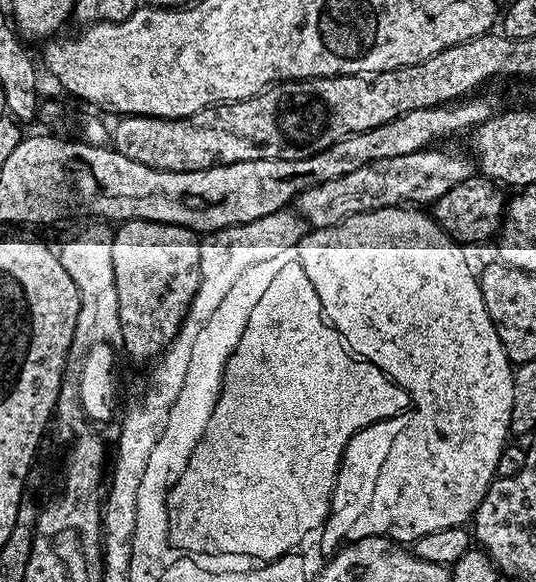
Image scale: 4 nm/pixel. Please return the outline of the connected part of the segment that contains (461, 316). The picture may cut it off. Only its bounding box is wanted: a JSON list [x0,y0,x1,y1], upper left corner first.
[296,206,514,542]

